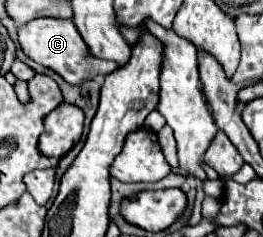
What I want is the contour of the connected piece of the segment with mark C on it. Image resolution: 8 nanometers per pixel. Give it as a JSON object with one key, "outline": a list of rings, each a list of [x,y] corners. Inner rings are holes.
{"outline":[[[36,18],[18,28],[18,42],[20,42],[24,54],[30,60],[54,70],[68,84],[82,84],[84,80],[88,80],[94,74],[110,74],[114,70],[112,62],[96,60],[96,58],[88,56],[88,48],[84,44],[84,40],[80,38],[80,34],[78,34],[78,30],[76,30],[72,20]]]}

